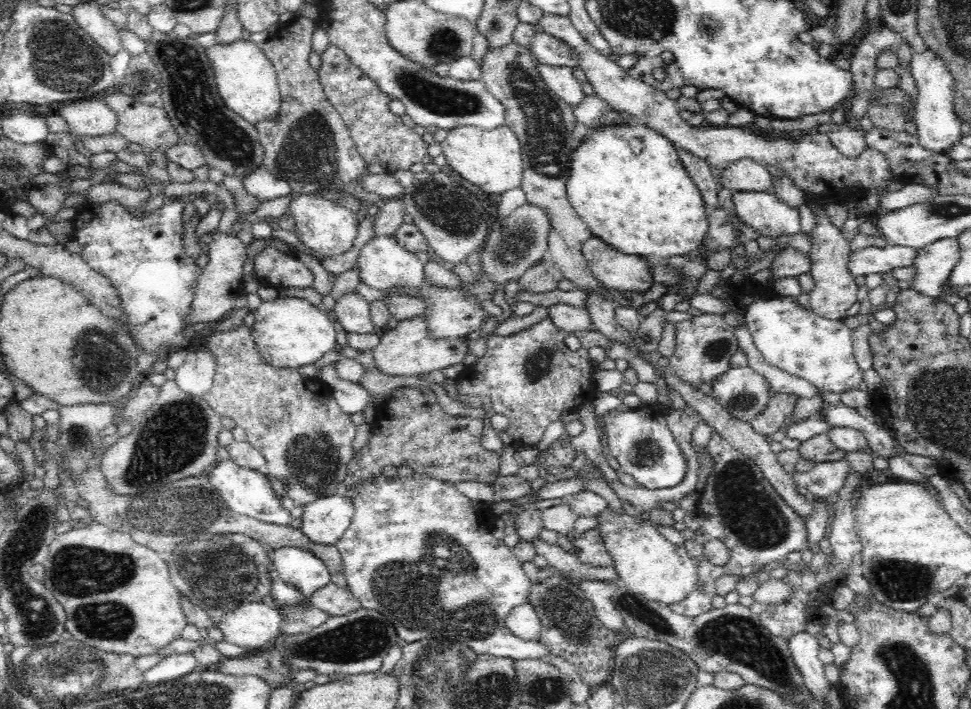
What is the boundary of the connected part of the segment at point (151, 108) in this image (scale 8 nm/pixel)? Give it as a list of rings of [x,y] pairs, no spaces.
[[[115,90],[114,93],[106,95],[104,101],[118,115],[116,132],[120,133],[128,142],[136,142],[136,144],[141,144],[144,148],[150,148],[155,155],[164,153],[165,150],[180,142],[175,126],[168,118],[167,112],[162,105],[144,104],[120,90]]]

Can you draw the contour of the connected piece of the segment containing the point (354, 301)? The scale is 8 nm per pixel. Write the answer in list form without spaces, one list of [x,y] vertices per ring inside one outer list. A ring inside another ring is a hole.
[[[358,292],[344,294],[334,308],[338,323],[344,327],[346,333],[356,334],[377,333],[378,329],[371,323],[370,302],[362,299]]]

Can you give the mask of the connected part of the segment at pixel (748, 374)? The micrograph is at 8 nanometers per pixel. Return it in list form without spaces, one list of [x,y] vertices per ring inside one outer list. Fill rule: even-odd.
[[[748,365],[730,367],[718,377],[710,383],[714,390],[713,399],[742,422],[750,423],[771,400],[771,385]]]

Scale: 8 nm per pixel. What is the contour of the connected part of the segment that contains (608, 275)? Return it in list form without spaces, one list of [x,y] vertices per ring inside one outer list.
[[[594,236],[580,250],[588,269],[606,289],[644,293],[655,284],[650,274],[653,259],[623,254]]]

